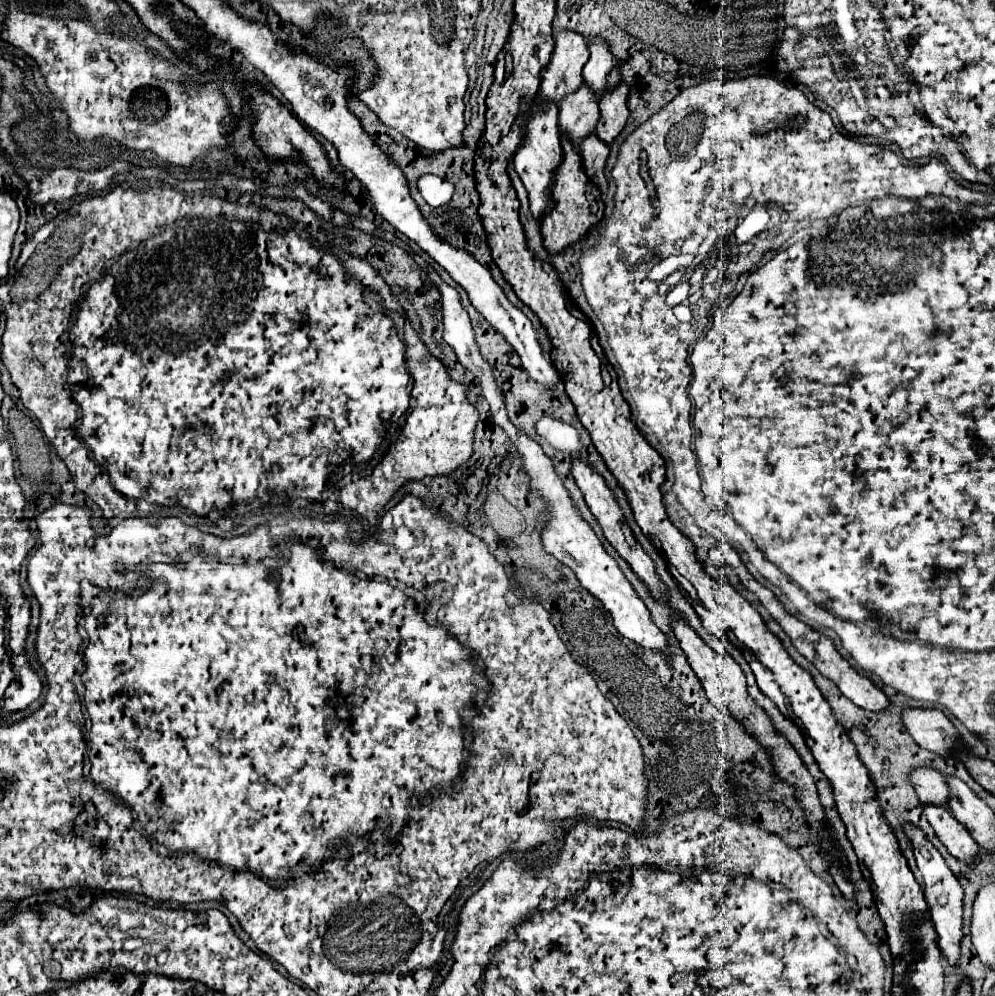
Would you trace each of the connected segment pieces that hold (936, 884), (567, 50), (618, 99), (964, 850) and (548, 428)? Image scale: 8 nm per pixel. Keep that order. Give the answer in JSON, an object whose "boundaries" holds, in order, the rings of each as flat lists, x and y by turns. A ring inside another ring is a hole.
{"boundaries":[[[905,821,903,825,903,831,905,835,909,837,909,843,913,847,913,853,915,853,915,861,917,861,917,867,923,875,923,893,925,893,925,901,927,901,927,907,929,907,929,915,931,915,931,921,935,923,935,931,939,935,939,949,943,951,943,955,947,957,947,961,951,965,957,965,959,961,959,941,963,937,963,887,959,885,957,877,951,873,951,869,945,865,945,859,941,857,941,853,937,851,937,847,925,837,923,829,911,821]],[[559,33,555,37,553,57,543,71,543,83,539,89,541,101,561,103,569,93,575,93,581,83,581,69,589,59,587,43,579,33]],[[625,83,615,87,615,93,607,93,607,97,603,97,603,101,599,101,599,125,595,129,597,137,611,145,613,139,623,131,627,117,629,117,629,109,627,109,627,95,629,95,629,87]],[[923,805,923,813,953,857,965,863,971,863,977,857,979,845,945,805]],[[543,417,537,421,537,433,539,437,543,437,553,449,569,453,573,459,577,459,581,453,581,439,579,439,579,431,569,425,563,423,559,419,553,417]]]}

